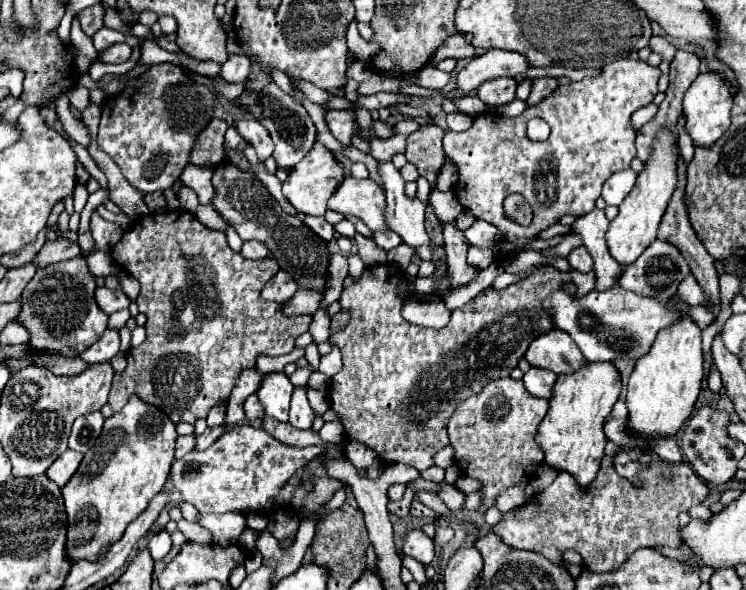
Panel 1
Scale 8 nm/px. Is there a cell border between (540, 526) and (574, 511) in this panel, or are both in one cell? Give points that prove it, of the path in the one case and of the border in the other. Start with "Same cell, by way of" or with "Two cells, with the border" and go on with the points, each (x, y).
Same cell, by way of (543, 516)

